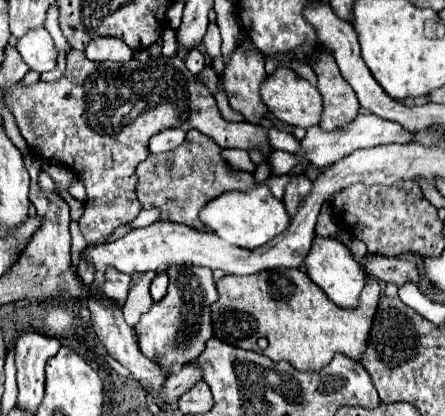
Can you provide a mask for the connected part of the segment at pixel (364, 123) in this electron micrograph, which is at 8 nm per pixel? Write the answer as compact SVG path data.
M359 114L355 120L347 122L345 126L337 128L337 130L323 130L321 126L311 126L307 128L305 138L299 142L299 150L295 152L297 158L305 158L309 160L315 168L327 168L329 164L335 164L337 160L345 158L347 154L361 150L361 148L373 148L379 144L391 144L391 142L409 142L411 140L411 132L407 132L405 128L401 128L399 124L393 124L389 120L383 120L375 114Z

